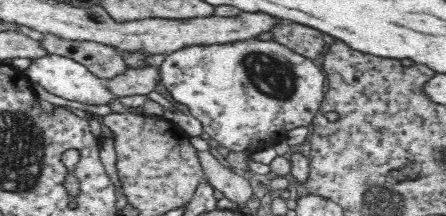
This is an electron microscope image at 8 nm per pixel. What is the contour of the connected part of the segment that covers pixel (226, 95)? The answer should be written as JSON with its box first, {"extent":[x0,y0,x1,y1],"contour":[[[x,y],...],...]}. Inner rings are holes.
{"extent":[157,39,325,155],"contour":[[[274,39],[187,46],[167,54],[157,69],[169,94],[187,106],[211,138],[238,155],[273,147],[289,130],[307,127],[325,94],[321,68]]]}

